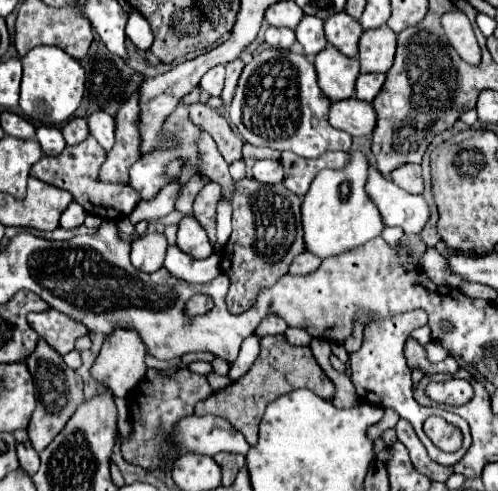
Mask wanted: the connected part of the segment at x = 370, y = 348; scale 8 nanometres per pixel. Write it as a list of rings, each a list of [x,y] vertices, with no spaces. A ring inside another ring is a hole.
[[[420,308],[412,310],[412,312],[406,312],[406,314],[396,314],[394,318],[386,318],[386,320],[378,320],[378,322],[372,322],[366,326],[364,330],[364,342],[362,342],[362,348],[358,352],[350,352],[349,362],[350,370],[352,370],[352,384],[356,386],[356,392],[360,396],[362,402],[368,402],[368,404],[376,404],[376,406],[384,406],[384,408],[392,408],[396,410],[402,418],[406,418],[418,438],[422,440],[422,444],[426,446],[430,458],[438,464],[456,464],[464,452],[470,448],[470,428],[466,424],[464,418],[452,414],[452,412],[446,412],[446,410],[440,410],[440,408],[426,408],[426,406],[420,406],[414,396],[412,396],[412,382],[410,382],[410,368],[406,366],[406,358],[404,358],[404,342],[408,338],[408,334],[417,328],[424,326],[428,322],[428,314],[426,310]],[[432,414],[438,414],[442,418],[446,418],[450,424],[458,426],[464,434],[464,442],[462,442],[462,448],[458,452],[452,452],[452,454],[446,454],[442,452],[440,448],[436,448],[430,438],[422,432],[422,424],[428,416]]]

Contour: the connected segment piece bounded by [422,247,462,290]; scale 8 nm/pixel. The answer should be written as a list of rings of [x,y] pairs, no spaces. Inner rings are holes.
[[[427,247],[422,258],[422,269],[436,286],[446,285],[458,290],[462,278],[452,274],[448,269],[447,260],[441,256],[435,247]]]

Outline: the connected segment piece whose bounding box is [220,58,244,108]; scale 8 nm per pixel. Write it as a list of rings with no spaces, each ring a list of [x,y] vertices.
[[[240,58],[234,60],[234,62],[230,62],[230,64],[226,64],[226,84],[224,84],[224,90],[222,90],[222,94],[220,94],[220,98],[222,98],[222,108],[226,108],[226,106],[230,104],[242,68],[244,68],[244,62],[242,62]]]

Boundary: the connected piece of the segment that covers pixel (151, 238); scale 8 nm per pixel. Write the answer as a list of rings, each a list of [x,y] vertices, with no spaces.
[[[160,232],[154,234],[142,234],[138,240],[132,242],[130,260],[132,266],[144,272],[156,272],[162,268],[164,254],[166,254],[166,238]]]

